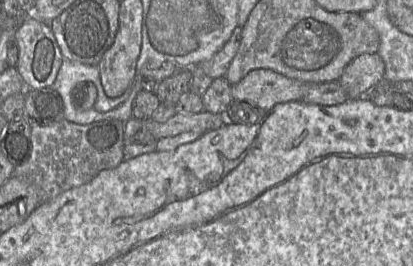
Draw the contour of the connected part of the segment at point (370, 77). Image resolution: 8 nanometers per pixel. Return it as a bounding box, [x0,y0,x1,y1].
[337,53,385,99]

